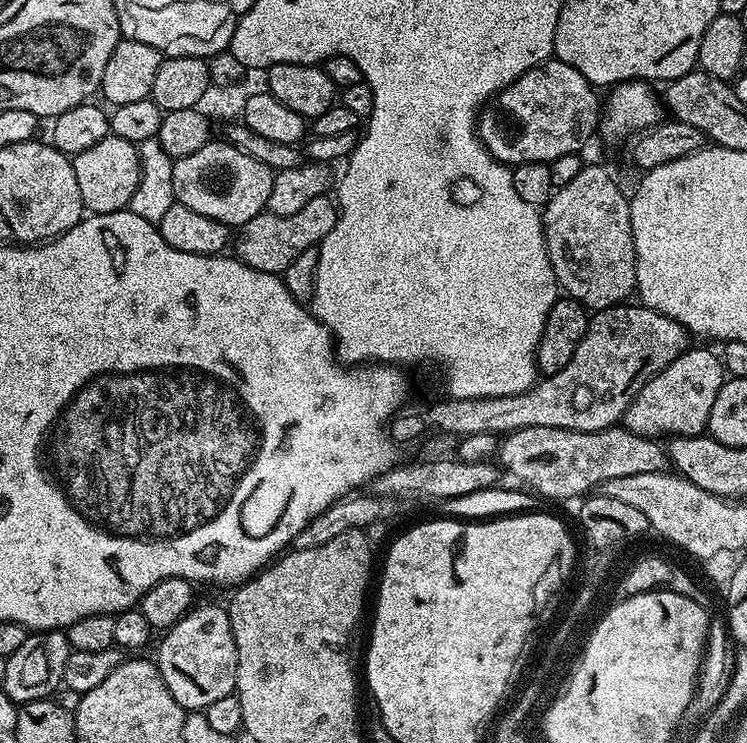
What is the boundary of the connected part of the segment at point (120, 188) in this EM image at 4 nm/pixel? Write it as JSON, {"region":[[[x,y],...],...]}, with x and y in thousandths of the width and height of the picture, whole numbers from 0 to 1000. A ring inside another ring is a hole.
{"region":[[[146,180],[137,186],[137,191],[120,197],[120,202],[110,202],[110,207],[95,211],[95,218],[99,240],[104,240],[104,257],[110,261],[110,272],[119,287],[165,285],[173,279],[187,240],[183,195],[169,191],[169,186]]]}

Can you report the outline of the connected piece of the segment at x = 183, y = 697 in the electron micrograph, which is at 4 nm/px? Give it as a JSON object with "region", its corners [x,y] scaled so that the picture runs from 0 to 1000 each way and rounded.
{"region":[[[268,813],[253,818],[233,844],[224,847],[206,882],[209,900],[228,929],[233,945],[249,956],[272,956],[281,945],[316,930],[316,865],[304,817]]]}

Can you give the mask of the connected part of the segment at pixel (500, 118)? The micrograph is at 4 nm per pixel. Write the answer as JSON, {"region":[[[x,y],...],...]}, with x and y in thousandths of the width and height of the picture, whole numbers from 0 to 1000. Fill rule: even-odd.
{"region":[[[735,78],[719,92],[704,94],[683,116],[664,125],[657,136],[647,141],[640,156],[640,182],[655,207],[673,221],[689,223],[704,218],[738,222],[752,207],[776,207],[787,187],[799,182],[806,160],[806,135],[798,131],[799,120],[768,89]]]}

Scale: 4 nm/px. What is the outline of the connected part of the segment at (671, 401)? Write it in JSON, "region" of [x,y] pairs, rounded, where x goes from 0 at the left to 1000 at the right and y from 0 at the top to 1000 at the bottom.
{"region":[[[922,467],[892,498],[876,503],[854,525],[849,541],[838,552],[833,571],[849,584],[874,590],[898,590],[901,587],[934,587],[948,575],[950,552],[956,552],[956,536],[969,517],[972,502],[969,489],[957,472],[948,468]]]}

